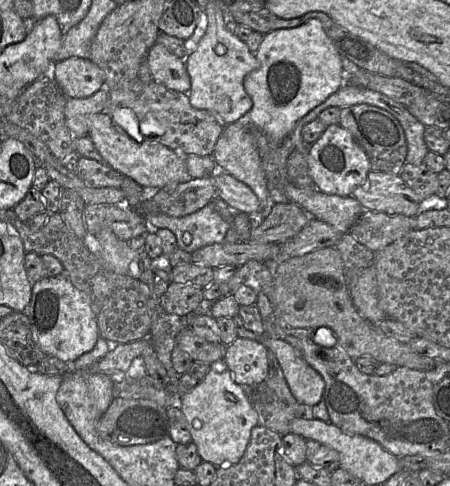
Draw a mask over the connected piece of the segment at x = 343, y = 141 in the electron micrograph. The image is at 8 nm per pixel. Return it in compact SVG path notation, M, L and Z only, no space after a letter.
M330 124L322 135L310 145L309 173L321 192L342 197L351 196L362 185L371 171L370 160L351 132L339 124Z

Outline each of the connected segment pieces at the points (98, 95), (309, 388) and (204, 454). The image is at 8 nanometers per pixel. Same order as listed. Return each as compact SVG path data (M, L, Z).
M100 89L86 98L66 98L65 118L71 134L81 138L88 134L88 118L107 109L108 90Z
M267 336L267 346L275 354L297 401L308 409L316 405L323 398L325 383L322 376L286 341Z
M212 363L208 371L192 390L183 393L178 405L188 423L192 441L202 461L216 467L234 465L243 457L252 429L259 424L258 414L243 386L238 385L231 372L221 363Z

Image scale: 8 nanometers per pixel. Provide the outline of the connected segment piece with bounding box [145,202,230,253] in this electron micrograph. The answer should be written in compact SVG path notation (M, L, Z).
M212 202L182 217L154 212L146 214L145 218L151 230L167 228L173 232L177 247L189 253L207 245L226 242L226 233L230 227L230 223L221 217Z

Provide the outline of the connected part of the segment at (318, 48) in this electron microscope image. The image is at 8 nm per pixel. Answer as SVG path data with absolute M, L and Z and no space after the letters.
M317 18L293 28L276 29L264 34L255 55L258 67L244 78L244 88L253 103L245 121L259 128L274 142L283 141L294 130L298 120L337 92L346 81L341 56Z

